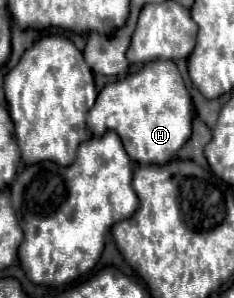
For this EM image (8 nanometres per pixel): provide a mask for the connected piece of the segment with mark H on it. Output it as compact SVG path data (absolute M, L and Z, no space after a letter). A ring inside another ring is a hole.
M154 60L136 74L128 74L100 90L94 108L88 112L88 128L94 136L108 130L116 132L128 156L138 164L166 164L190 138L192 114L192 100L176 64L172 60Z

